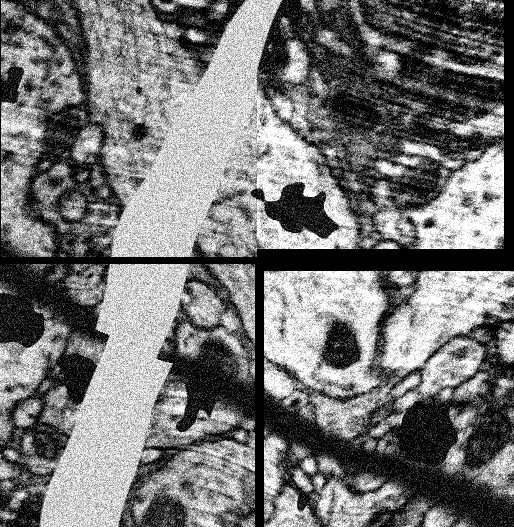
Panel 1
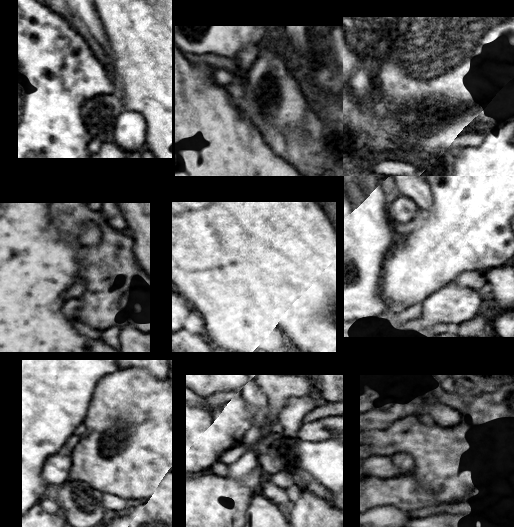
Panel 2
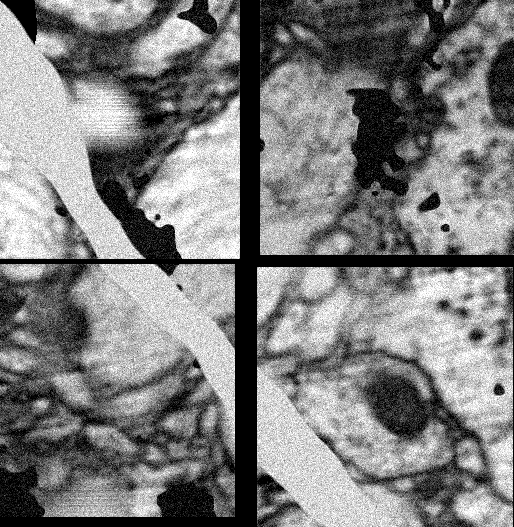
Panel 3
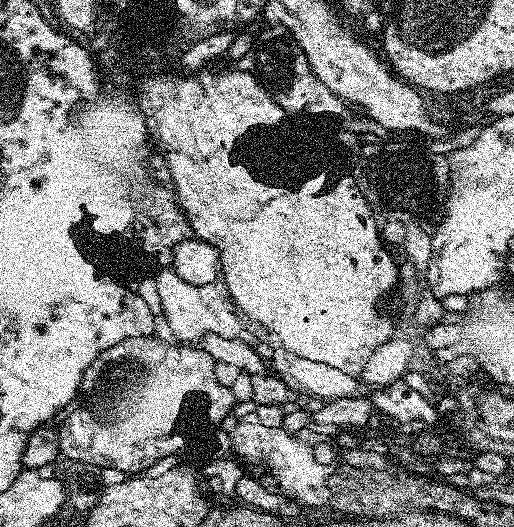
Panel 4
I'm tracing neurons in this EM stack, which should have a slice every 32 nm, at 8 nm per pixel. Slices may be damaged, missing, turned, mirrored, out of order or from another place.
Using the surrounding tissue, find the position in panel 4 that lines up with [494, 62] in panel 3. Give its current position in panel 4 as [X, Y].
[21, 64]

